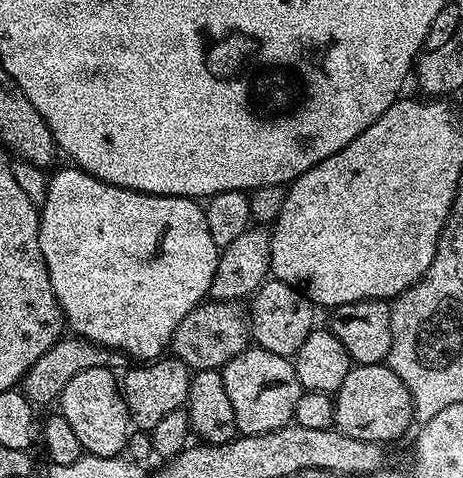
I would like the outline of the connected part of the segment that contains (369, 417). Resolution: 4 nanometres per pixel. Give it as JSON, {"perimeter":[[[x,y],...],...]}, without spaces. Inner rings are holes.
{"perimeter":[[[388,363],[358,364],[350,367],[347,378],[343,378],[343,386],[339,386],[339,390],[335,393],[333,405],[335,406],[333,419],[337,431],[360,440],[378,442],[397,440],[408,430],[409,423],[414,423],[415,420],[411,394],[407,390],[407,386],[403,386],[403,382],[390,370]]]}

